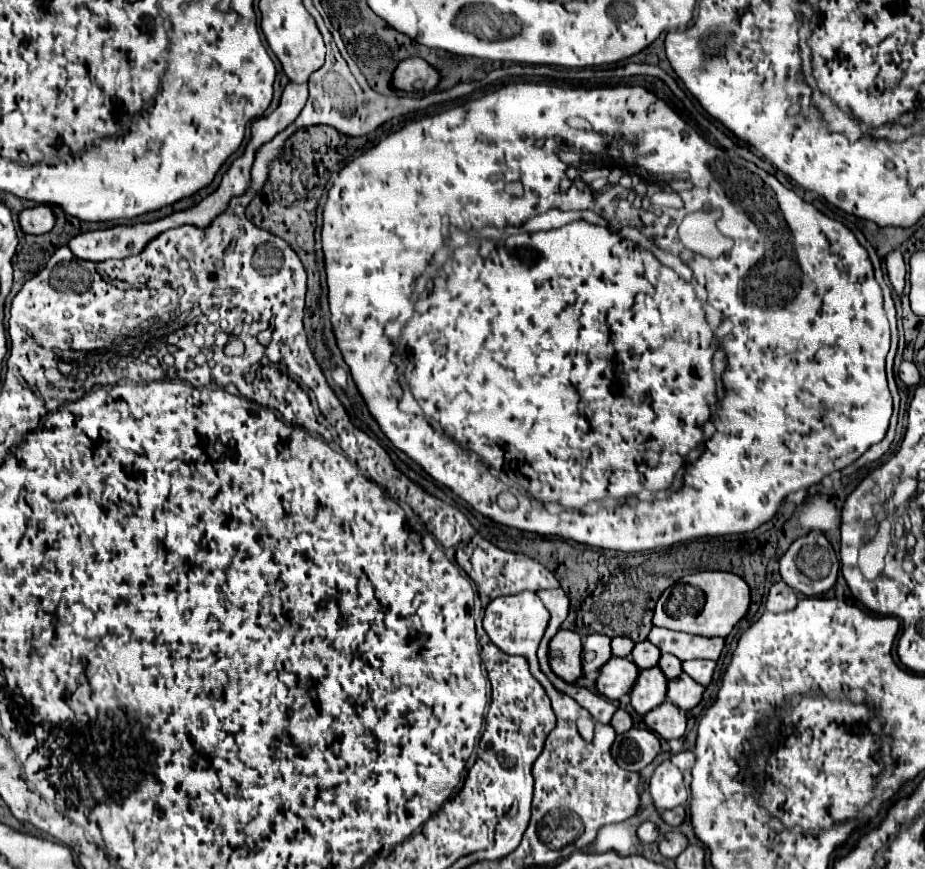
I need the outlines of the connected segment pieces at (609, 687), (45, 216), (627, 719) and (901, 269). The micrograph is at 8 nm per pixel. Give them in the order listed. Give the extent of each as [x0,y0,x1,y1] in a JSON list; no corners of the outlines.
[[596,657,640,699],[20,205,56,235],[610,709,634,733],[886,251,906,295]]

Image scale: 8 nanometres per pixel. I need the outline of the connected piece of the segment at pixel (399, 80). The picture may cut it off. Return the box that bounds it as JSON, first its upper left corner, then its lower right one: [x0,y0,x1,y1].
[394,57,440,91]

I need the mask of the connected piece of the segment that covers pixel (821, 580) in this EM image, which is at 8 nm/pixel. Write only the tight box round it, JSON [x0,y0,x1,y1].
[780,533,840,597]

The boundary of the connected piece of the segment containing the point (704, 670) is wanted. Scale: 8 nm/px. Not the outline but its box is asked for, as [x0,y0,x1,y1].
[682,659,716,685]

